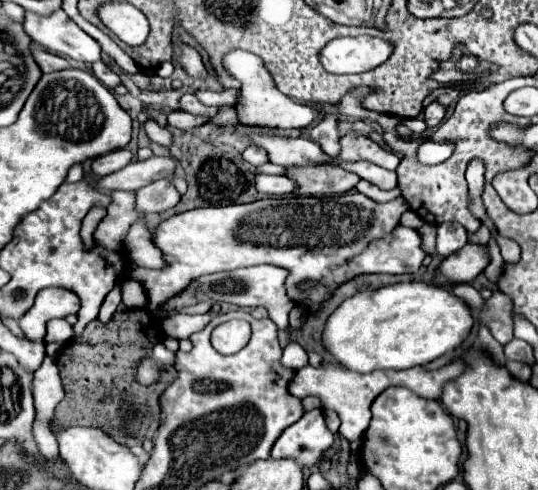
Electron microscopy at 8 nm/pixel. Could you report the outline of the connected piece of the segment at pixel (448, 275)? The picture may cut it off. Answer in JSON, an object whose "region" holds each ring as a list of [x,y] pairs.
{"region":[[[467,243],[457,253],[449,255],[439,265],[441,281],[447,283],[469,283],[473,281],[491,261],[489,245],[473,245]]]}

